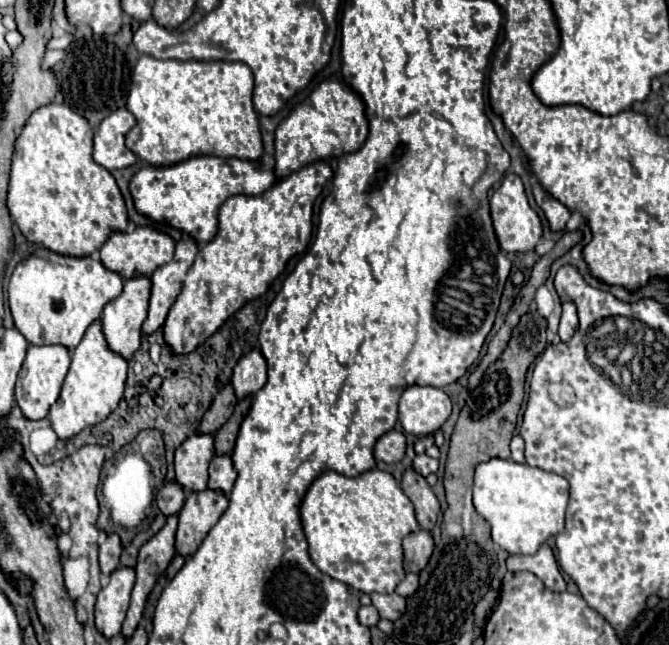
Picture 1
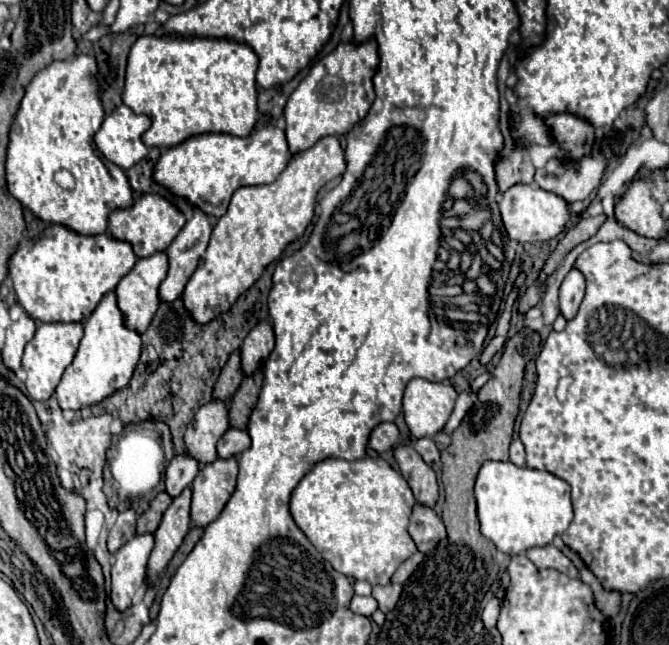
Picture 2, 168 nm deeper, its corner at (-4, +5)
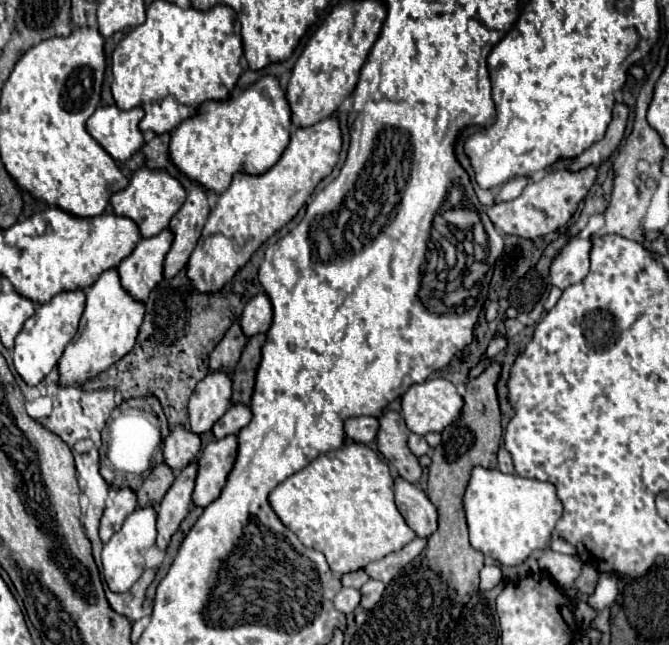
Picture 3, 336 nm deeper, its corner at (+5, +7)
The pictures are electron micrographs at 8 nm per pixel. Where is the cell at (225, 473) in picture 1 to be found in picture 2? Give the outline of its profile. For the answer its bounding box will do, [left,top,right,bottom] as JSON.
[218,427,250,459]

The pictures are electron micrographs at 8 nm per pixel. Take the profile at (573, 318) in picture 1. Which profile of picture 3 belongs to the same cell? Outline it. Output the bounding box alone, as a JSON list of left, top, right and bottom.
[551,235,591,289]

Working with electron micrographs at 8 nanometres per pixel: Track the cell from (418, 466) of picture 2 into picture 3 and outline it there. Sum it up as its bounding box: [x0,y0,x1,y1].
[377,411,421,483]

